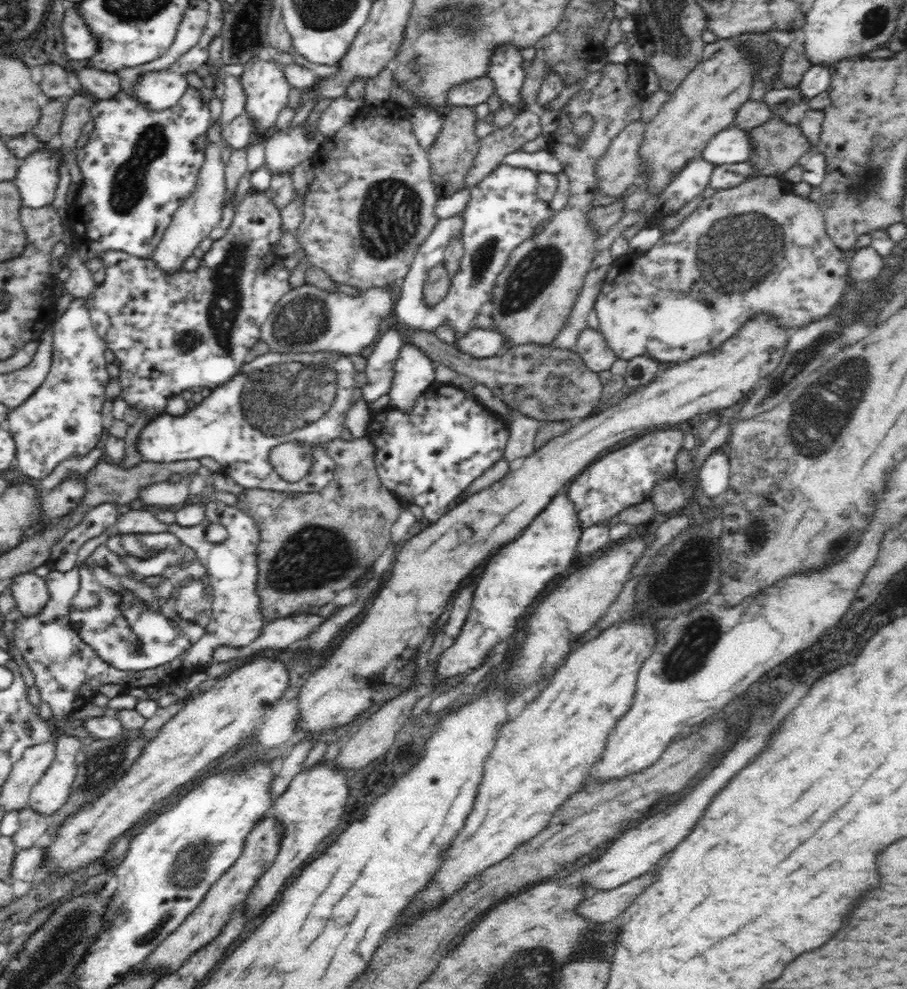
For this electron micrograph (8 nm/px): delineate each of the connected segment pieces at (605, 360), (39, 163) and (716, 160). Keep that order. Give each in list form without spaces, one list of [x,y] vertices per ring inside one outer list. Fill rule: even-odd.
[[[588,325],[578,334],[578,340],[570,348],[570,352],[578,354],[586,367],[595,373],[609,371],[617,359],[601,331]]]
[[[48,142],[43,144],[41,150],[35,151],[32,155],[22,159],[22,166],[18,168],[18,172],[16,172],[16,176],[12,181],[17,186],[24,207],[38,209],[50,205],[54,200],[54,194],[56,194],[56,188],[58,188],[60,182],[60,164],[57,157],[58,150],[50,147]]]
[[[728,127],[714,135],[700,157],[714,166],[746,162],[753,152],[751,132]]]

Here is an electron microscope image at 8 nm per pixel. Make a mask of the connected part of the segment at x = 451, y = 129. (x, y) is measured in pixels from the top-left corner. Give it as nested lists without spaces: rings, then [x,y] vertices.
[[[455,106],[447,113],[437,142],[427,150],[432,160],[433,182],[440,182],[440,184],[435,184],[437,200],[444,198],[444,194],[452,194],[452,190],[460,190],[460,186],[464,186],[464,180],[467,178],[466,172],[480,151],[480,139],[476,135],[477,117],[472,112],[472,108]]]

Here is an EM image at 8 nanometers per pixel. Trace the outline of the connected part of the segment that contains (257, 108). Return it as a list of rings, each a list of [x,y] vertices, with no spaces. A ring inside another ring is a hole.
[[[252,58],[252,62],[247,64],[244,69],[240,82],[246,94],[245,113],[251,117],[254,142],[261,143],[275,131],[279,114],[288,107],[291,84],[287,82],[282,70],[274,62],[264,62],[260,58]]]

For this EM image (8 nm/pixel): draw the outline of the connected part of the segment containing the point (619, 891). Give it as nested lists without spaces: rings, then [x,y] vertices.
[[[654,869],[635,878],[614,890],[598,891],[588,900],[584,900],[575,910],[578,910],[580,917],[592,918],[596,922],[612,922],[630,906],[630,902],[652,882]]]

